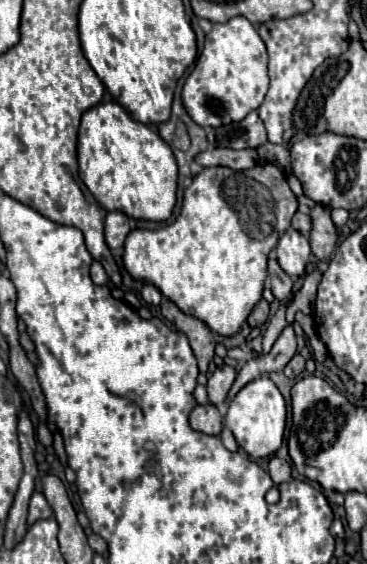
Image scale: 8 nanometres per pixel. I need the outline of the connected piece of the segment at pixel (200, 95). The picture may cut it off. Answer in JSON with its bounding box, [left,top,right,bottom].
[182,17,268,127]

